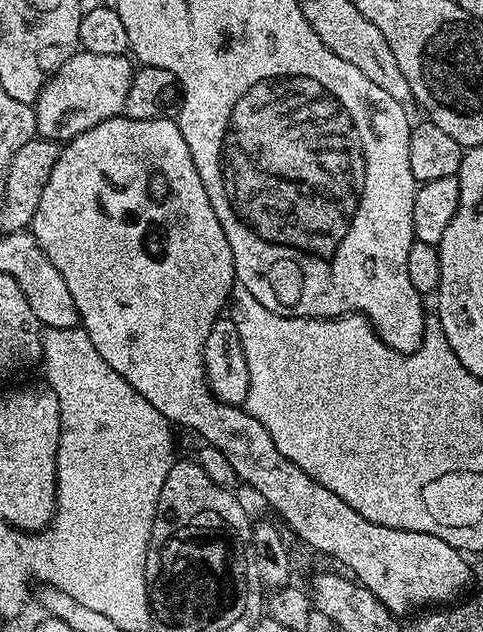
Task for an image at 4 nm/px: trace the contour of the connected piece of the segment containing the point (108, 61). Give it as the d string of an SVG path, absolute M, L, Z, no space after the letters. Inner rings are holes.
M75 51L42 86L36 101L37 135L43 140L65 142L100 122L123 115L124 98L128 98L128 86L132 86L135 71L129 55Z

